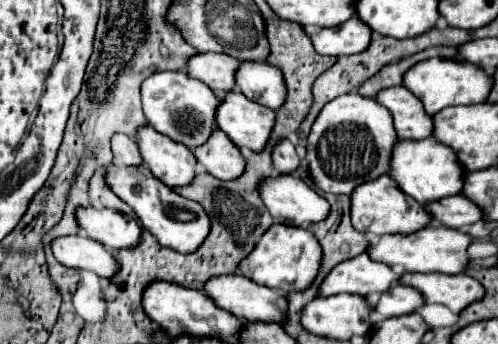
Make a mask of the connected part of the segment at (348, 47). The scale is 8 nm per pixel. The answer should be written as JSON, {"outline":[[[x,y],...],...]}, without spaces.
{"outline":[[[353,16],[341,26],[323,28],[319,34],[311,36],[313,46],[319,54],[327,56],[349,56],[363,52],[371,42],[371,30],[363,20]]]}

